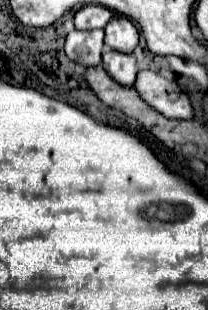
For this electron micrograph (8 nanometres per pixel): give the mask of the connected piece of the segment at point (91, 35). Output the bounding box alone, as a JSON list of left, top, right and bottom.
[66,30,104,66]

